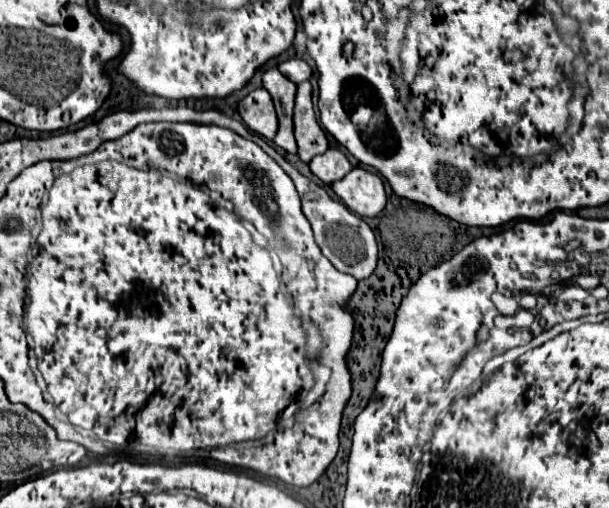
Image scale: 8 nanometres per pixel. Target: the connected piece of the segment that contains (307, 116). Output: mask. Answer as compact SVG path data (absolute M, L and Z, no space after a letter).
M304 81L298 85L296 107L294 107L294 133L298 143L298 155L304 163L310 163L316 155L328 151L328 139L320 127L314 105L312 105L312 83Z

